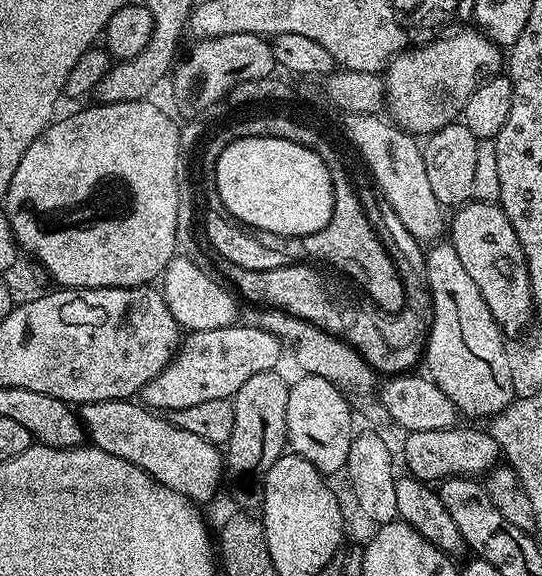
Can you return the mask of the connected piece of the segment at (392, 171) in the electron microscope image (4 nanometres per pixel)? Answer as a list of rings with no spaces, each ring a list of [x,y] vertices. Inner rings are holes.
[[[345,114],[343,119],[344,127],[348,130],[348,139],[356,146],[357,153],[364,158],[365,165],[372,170],[371,182],[390,205],[390,209],[398,213],[398,221],[402,221],[406,233],[411,235],[417,244],[431,245],[441,238],[442,208],[438,197],[434,197],[434,192],[430,190],[429,179],[426,178],[426,161],[421,144],[417,136],[396,126],[395,122],[380,118],[379,114]]]

